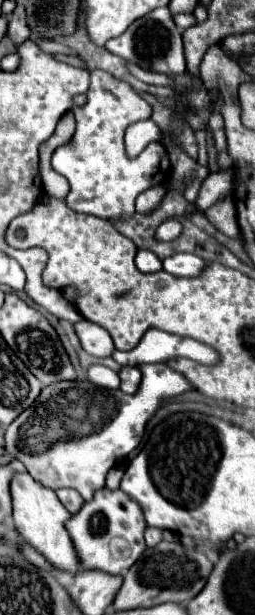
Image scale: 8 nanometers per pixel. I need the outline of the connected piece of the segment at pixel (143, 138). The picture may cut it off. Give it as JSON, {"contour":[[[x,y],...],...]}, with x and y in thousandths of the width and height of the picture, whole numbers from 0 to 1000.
{"contour":[[[592,193],[522,200],[498,210],[498,216],[490,216],[490,242],[498,242],[498,252],[506,255],[537,255],[600,229],[639,233],[639,229],[655,229],[655,220]]]}

